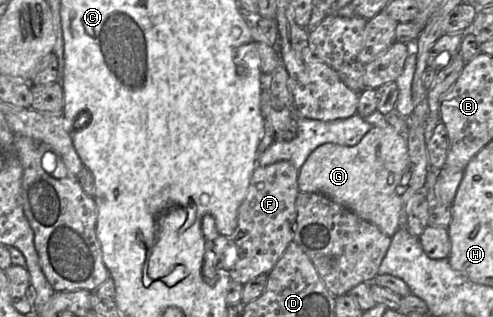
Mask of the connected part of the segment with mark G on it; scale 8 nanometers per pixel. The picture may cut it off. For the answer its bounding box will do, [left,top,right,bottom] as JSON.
[298,124,407,237]

